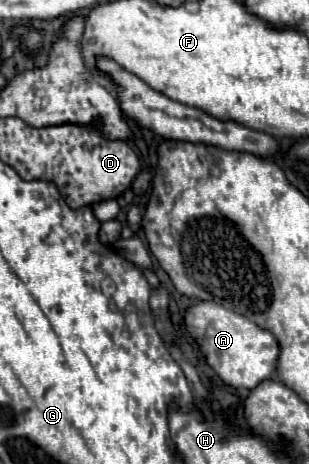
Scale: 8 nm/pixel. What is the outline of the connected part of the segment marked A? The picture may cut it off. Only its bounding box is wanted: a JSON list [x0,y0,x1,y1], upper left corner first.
[184,300,280,390]

